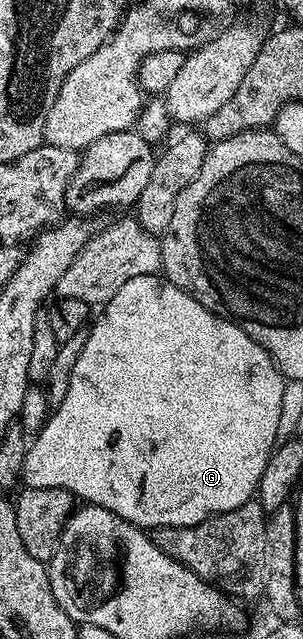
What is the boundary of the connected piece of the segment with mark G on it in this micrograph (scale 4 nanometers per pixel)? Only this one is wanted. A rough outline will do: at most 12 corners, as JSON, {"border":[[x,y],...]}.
{"border":[[158,274],[22,482],[144,529],[252,502],[285,376]]}

